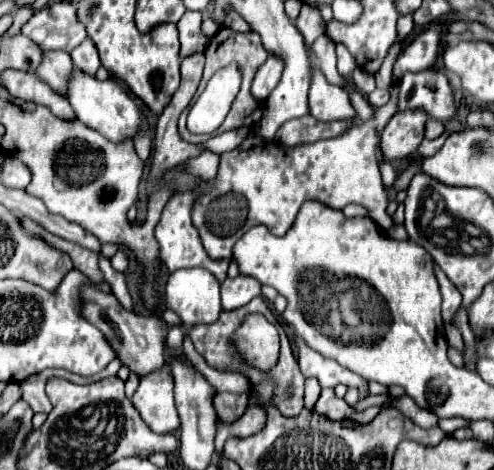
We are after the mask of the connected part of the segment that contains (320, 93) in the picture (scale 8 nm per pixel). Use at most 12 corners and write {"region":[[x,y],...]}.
{"region":[[313,64],[309,108],[319,122],[356,113],[347,92]]}

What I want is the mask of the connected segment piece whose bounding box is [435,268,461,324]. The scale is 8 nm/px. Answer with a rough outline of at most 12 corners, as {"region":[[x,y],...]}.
{"region":[[439,268],[437,282],[443,296],[443,320],[451,320],[461,306],[461,294]]}

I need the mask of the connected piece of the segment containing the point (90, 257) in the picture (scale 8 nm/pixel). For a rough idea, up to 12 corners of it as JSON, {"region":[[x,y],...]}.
{"region":[[45,232],[41,238],[67,252],[77,270],[95,282],[103,280],[97,254]]}

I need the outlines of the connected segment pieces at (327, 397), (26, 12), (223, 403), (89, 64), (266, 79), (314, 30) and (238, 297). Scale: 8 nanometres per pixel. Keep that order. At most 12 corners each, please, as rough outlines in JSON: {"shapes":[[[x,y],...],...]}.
{"shapes":[[[323,388],[315,410],[327,418],[369,424],[379,408],[355,410],[333,388]],[[21,6],[13,14],[13,26],[7,34],[17,34],[27,22],[33,8]],[[221,392],[213,398],[223,422],[237,420],[249,394]],[[85,38],[73,52],[73,64],[87,74],[101,68],[95,44]],[[269,54],[255,74],[253,96],[265,100],[277,86],[283,60]],[[303,4],[296,27],[309,48],[323,34],[323,22],[318,8]],[[227,278],[221,284],[225,310],[235,310],[261,294],[255,278]]]}

